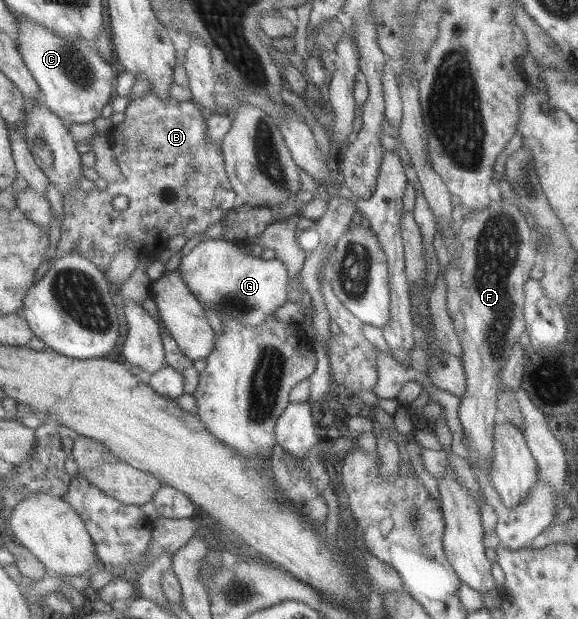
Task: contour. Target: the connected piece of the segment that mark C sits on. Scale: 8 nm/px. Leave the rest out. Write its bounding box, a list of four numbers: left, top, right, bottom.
[17,18,119,124]

